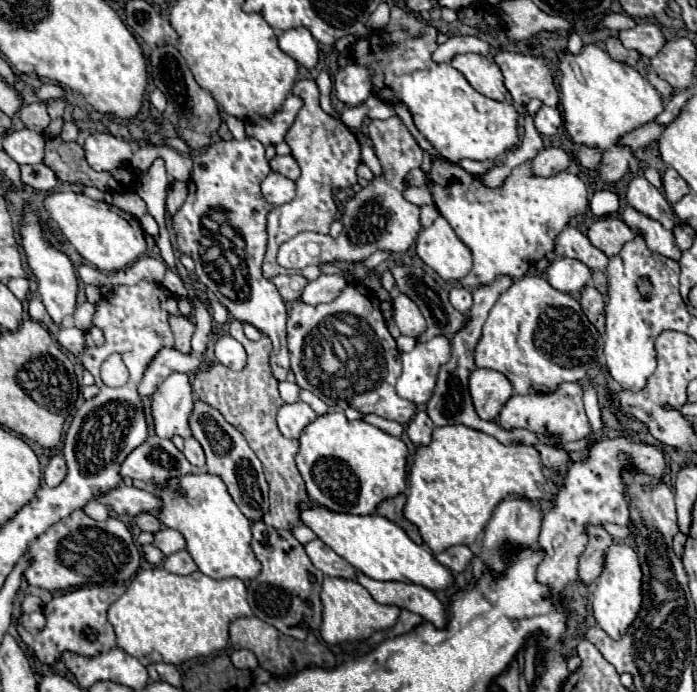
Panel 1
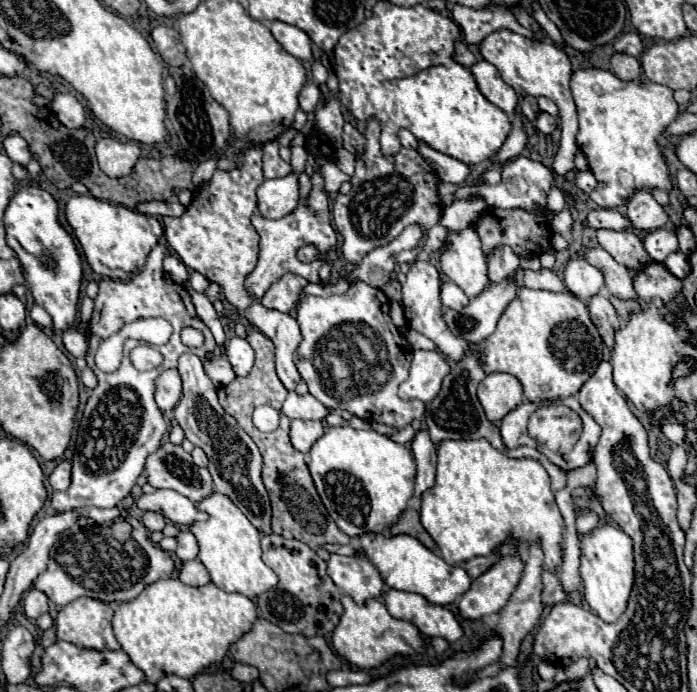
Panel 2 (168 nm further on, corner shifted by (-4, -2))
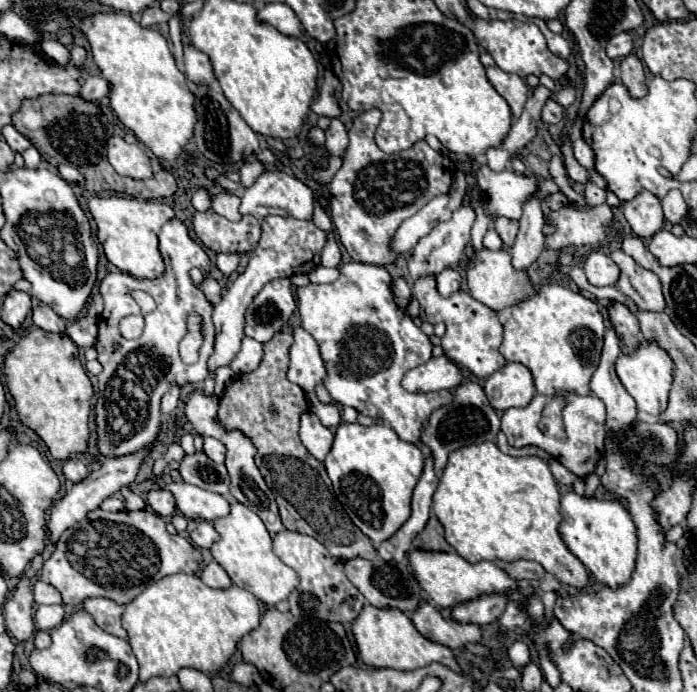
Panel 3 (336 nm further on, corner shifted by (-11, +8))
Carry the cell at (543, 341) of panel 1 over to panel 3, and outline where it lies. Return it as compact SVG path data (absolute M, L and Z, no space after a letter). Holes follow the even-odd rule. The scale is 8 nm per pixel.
M543 284L531 298L511 306L511 316L503 328L505 332L499 352L507 362L519 362L531 370L539 394L589 394L589 380L599 366L607 330L597 302L571 288Z

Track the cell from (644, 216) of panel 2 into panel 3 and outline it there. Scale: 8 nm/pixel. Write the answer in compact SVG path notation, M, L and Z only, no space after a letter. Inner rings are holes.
M641 190L633 200L625 202L623 214L639 238L651 238L665 222L661 200L647 190Z

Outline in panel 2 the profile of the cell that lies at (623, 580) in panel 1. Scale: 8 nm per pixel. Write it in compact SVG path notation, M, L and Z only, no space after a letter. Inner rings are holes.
M600 524L588 534L580 534L580 578L584 582L584 598L590 608L604 620L614 622L626 610L626 602L634 582L632 540L618 526Z

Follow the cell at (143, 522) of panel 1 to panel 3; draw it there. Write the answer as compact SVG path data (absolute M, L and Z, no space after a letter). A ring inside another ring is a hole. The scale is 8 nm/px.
M151 490L147 494L147 502L155 510L155 514L159 514L161 518L167 518L175 512L175 500L165 490Z

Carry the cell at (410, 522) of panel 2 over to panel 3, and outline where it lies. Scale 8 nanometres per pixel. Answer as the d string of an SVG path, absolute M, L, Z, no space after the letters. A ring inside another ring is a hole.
M433 514L429 518L427 526L413 538L413 546L423 548L423 550L443 550L443 552L453 550L443 536L443 526L439 524L439 520Z

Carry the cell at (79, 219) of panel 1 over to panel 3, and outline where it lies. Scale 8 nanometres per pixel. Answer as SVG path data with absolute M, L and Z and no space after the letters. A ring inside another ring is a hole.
M91 196L87 200L87 208L97 224L97 240L101 242L105 256L111 264L135 278L159 278L163 274L165 266L157 248L157 232L167 220L173 218L171 206L163 202L121 196Z

